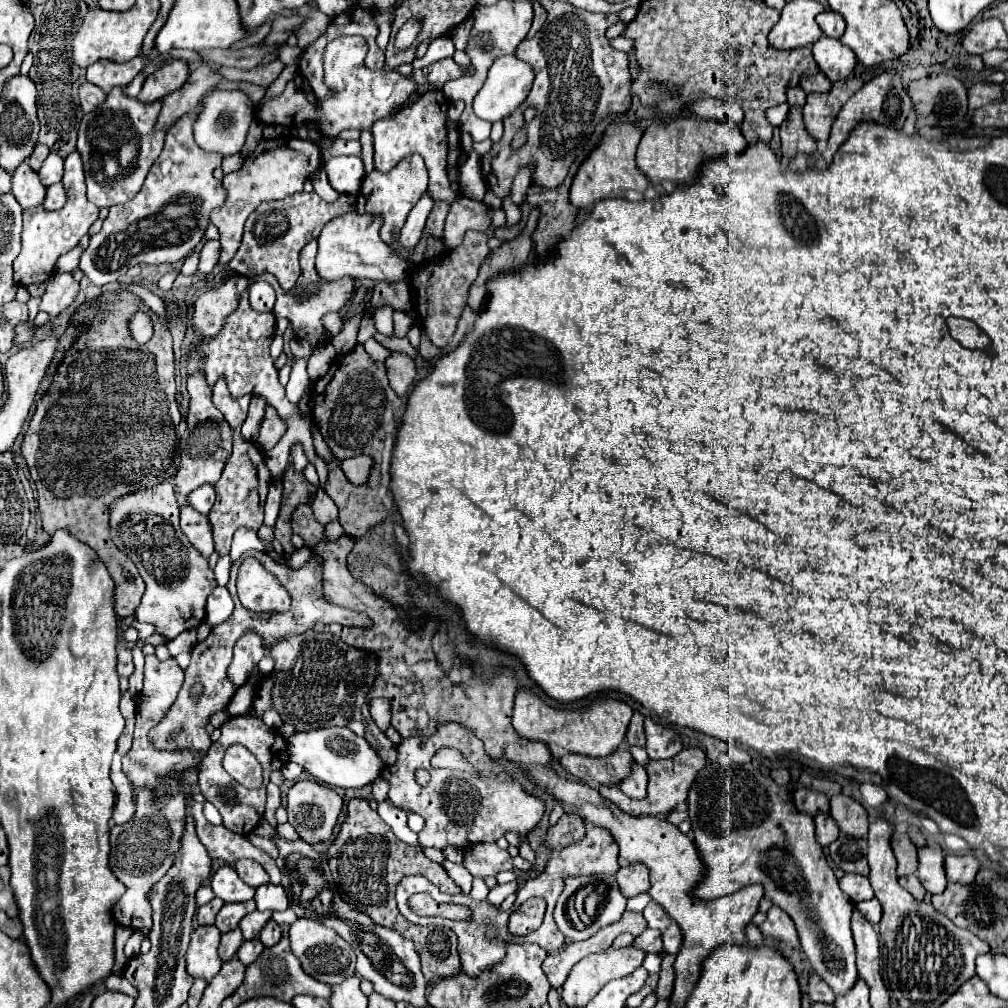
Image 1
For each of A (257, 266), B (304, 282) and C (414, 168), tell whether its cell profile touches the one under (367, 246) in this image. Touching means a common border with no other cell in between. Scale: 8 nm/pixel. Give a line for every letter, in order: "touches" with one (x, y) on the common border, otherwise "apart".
A: touches (332, 219)
B: touches (331, 280)
C: touches (381, 223)

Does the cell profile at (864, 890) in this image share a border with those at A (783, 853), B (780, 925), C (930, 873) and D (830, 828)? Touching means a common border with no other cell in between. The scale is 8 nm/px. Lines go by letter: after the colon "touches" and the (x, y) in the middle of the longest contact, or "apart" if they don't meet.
A: touches (844, 892)
B: apart
C: apart
D: apart

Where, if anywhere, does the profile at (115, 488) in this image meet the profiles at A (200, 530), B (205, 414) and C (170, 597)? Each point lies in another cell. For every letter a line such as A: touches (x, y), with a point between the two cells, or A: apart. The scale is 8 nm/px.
A: apart
B: touches (176, 466)
C: touches (121, 549)

